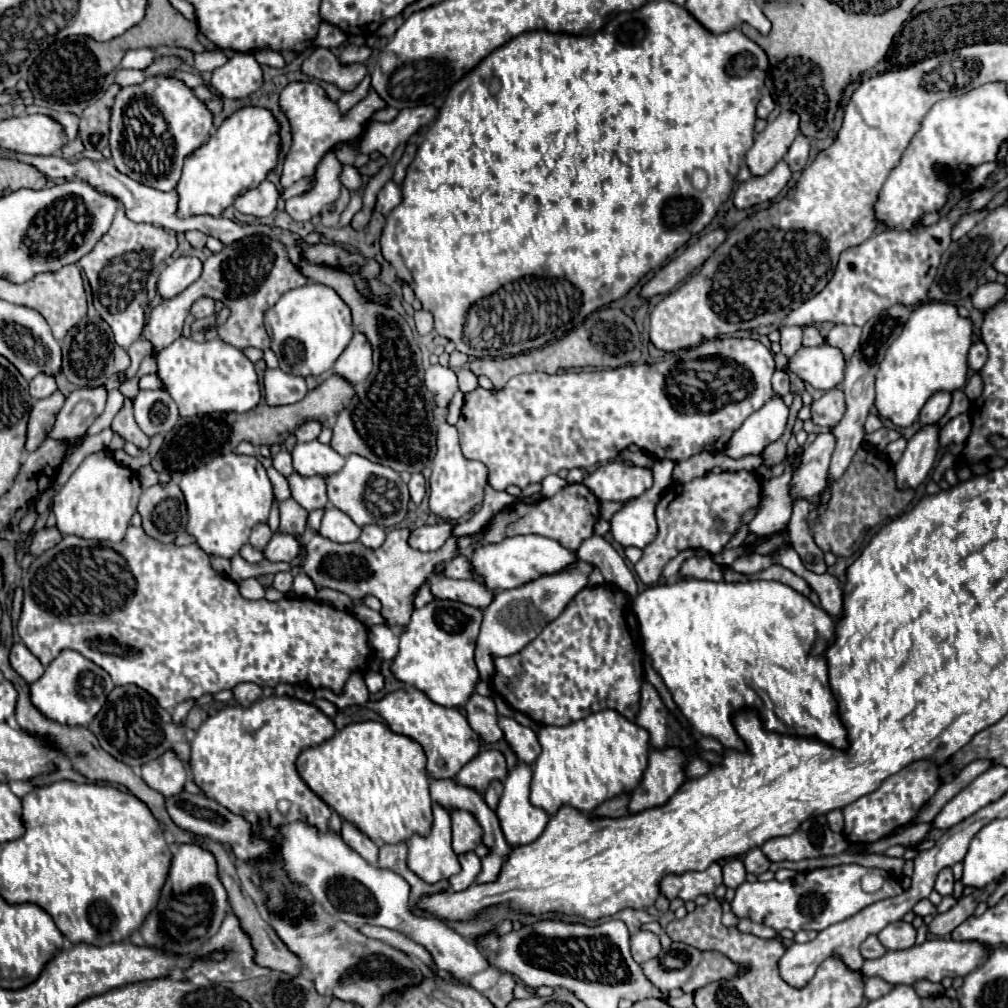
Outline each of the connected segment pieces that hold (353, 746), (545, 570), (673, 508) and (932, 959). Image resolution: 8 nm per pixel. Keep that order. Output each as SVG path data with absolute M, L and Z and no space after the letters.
M381 722L349 724L323 744L305 748L297 758L297 772L331 810L335 810L345 822L351 822L377 844L407 842L411 834L427 836L431 830L431 796L425 754L415 740L391 732Z
M535 534L505 538L503 542L495 544L495 546L481 546L471 556L475 574L483 580L483 584L489 590L509 590L515 586L523 586L527 582L533 582L535 578L541 578L547 574L557 574L575 562L579 562L575 550L565 548L557 540L535 536Z
M739 470L739 472L719 472L719 474L707 474L701 478L691 480L689 484L673 484L659 500L657 504L657 524L659 524L659 534L657 538L643 548L643 556L639 558L639 562L635 564L635 572L639 576L639 580L645 586L655 586L661 580L663 568L667 566L667 562L671 558L675 558L681 550L693 546L693 548L705 548L711 554L719 554L723 552L723 546L727 544L727 540L737 532L739 522L743 512L747 512L749 508L757 508L759 506L759 478L753 472L747 470Z
M935 938L927 940L921 946L913 946L907 950L895 950L895 952L885 952L885 956L875 958L875 960L865 960L861 972L865 976L877 976L883 978L889 984L905 984L905 986L915 986L919 980L929 980L929 982L941 982L945 976L967 976L973 972L987 956L985 946L977 942L955 942L955 940L945 940L945 938Z

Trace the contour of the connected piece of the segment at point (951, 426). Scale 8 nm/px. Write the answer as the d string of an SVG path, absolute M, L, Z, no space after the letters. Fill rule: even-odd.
M959 414L957 418L949 420L941 428L941 432L939 432L939 446L947 448L953 442L961 444L961 442L967 440L969 432L971 432L971 418L969 418L969 414Z

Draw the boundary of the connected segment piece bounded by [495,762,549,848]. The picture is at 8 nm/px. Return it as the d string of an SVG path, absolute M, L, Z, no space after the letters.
M517 762L515 770L509 772L507 780L505 780L505 790L503 790L503 796L499 800L499 806L497 806L497 818L501 822L501 830L505 834L505 840L511 848L517 848L517 846L527 846L531 842L535 842L547 822L549 822L549 814L543 812L541 808L535 808L531 802L529 802L529 784L531 784L531 768L523 762Z

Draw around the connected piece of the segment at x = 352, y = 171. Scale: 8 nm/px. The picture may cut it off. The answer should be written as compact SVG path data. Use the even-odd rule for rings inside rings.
M345 164L343 170L341 170L341 174L339 174L339 180L341 180L341 184L347 186L351 192L361 186L361 176L359 176L359 172L357 172L355 166L347 166L347 164Z

